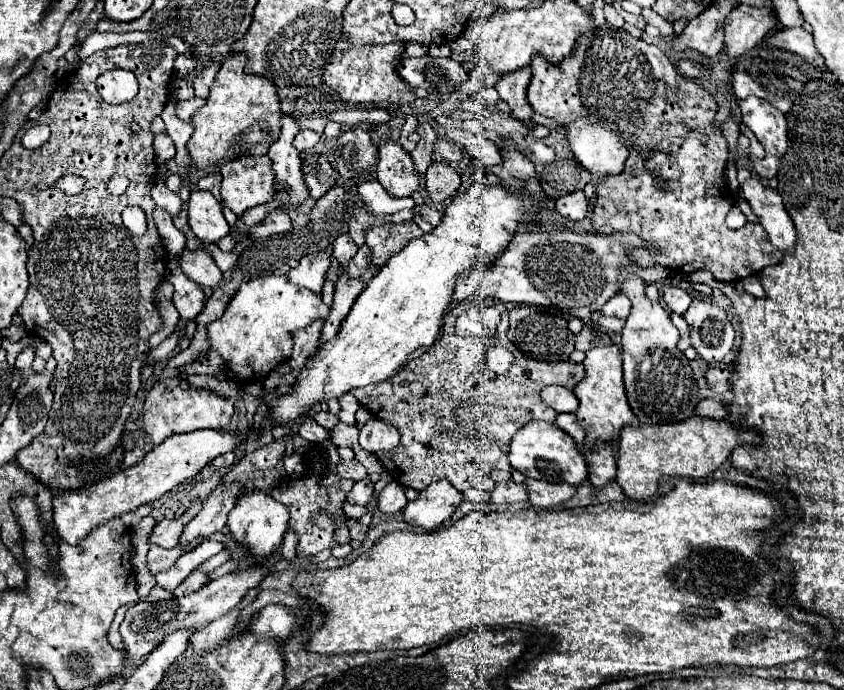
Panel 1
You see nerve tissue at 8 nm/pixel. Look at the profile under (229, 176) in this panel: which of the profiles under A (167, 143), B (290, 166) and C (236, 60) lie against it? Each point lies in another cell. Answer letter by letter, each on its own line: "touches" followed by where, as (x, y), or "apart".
A: apart
B: touches (272, 168)
C: touches (243, 155)

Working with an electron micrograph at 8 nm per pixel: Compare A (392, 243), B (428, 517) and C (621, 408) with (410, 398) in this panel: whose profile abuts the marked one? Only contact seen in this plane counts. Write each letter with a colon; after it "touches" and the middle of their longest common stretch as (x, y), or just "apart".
A: apart
B: touches (447, 481)
C: touches (583, 376)

